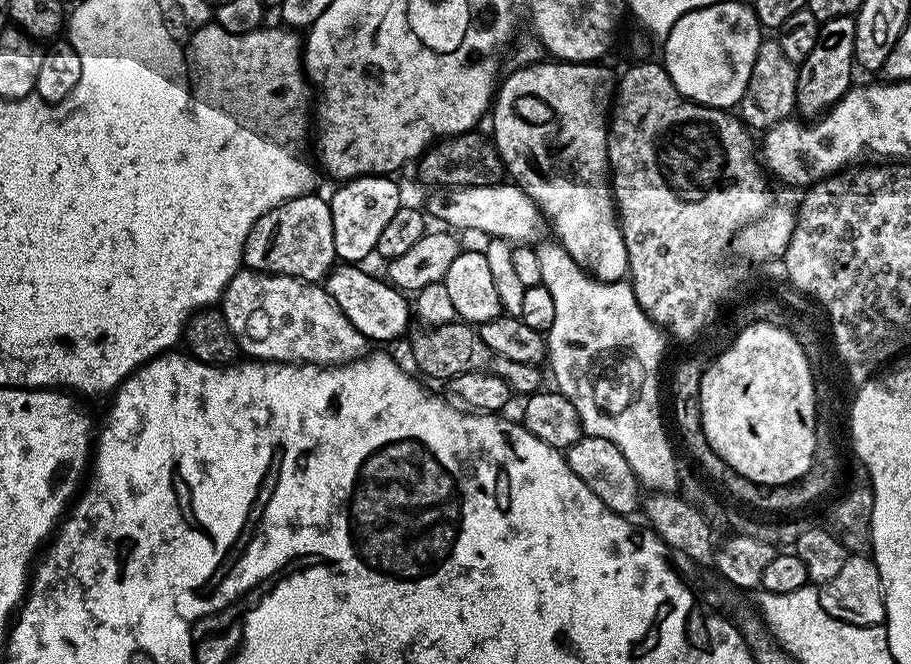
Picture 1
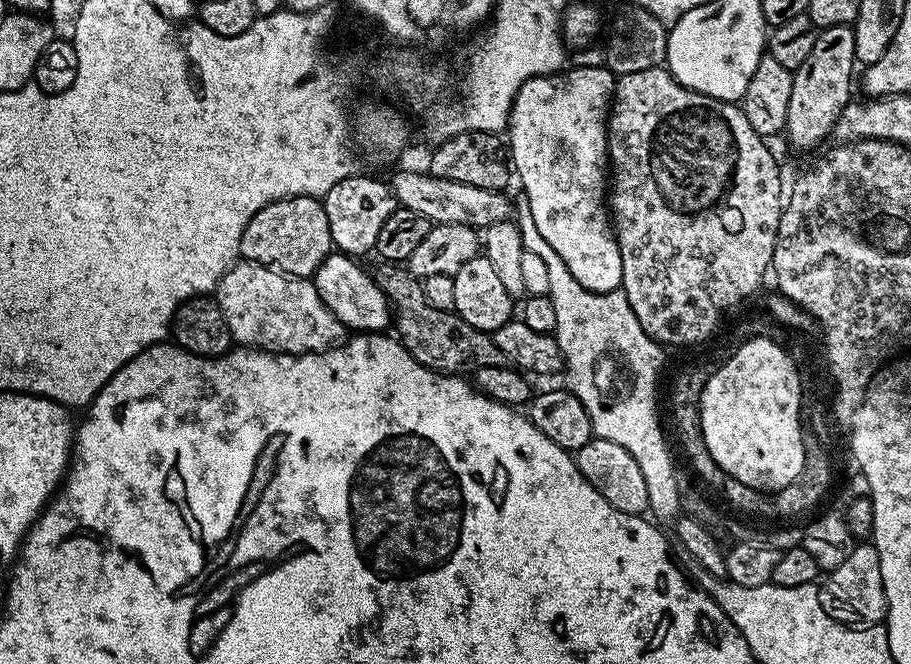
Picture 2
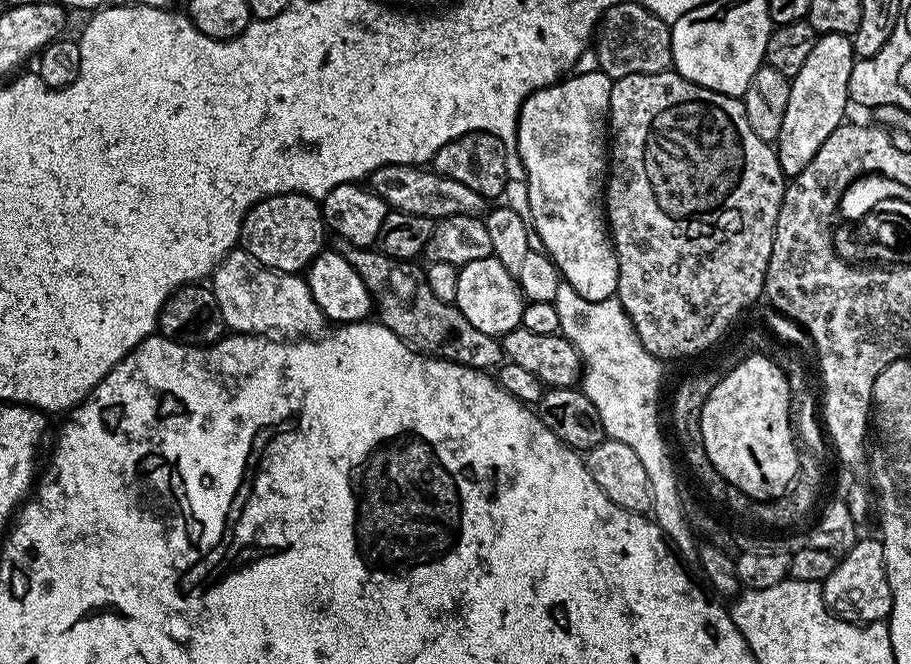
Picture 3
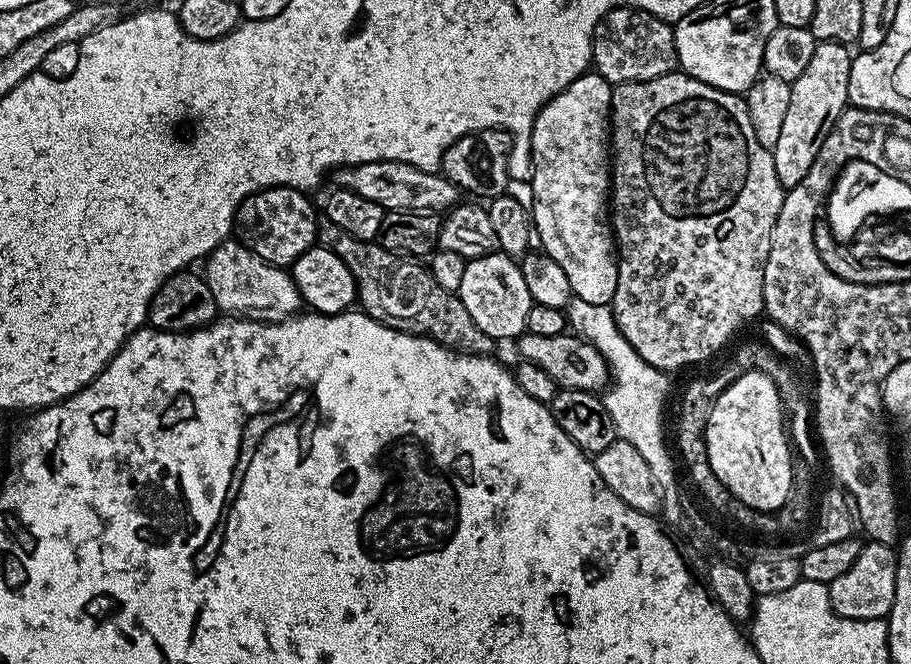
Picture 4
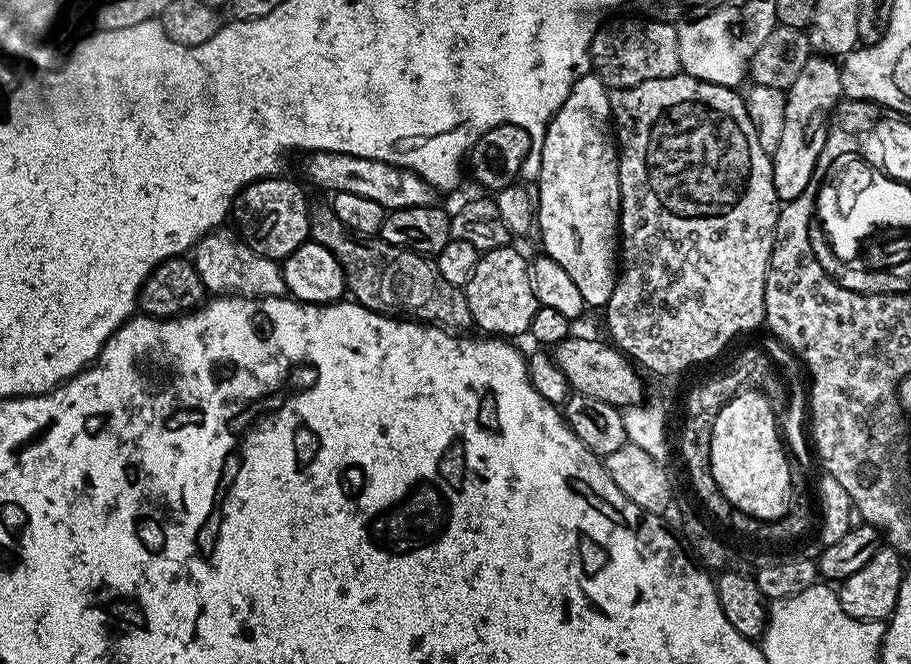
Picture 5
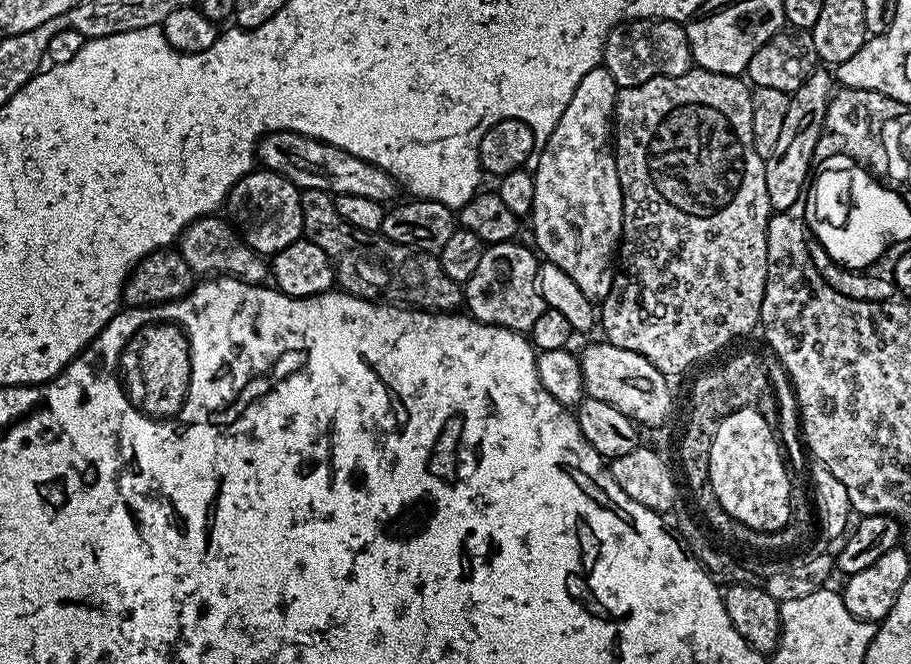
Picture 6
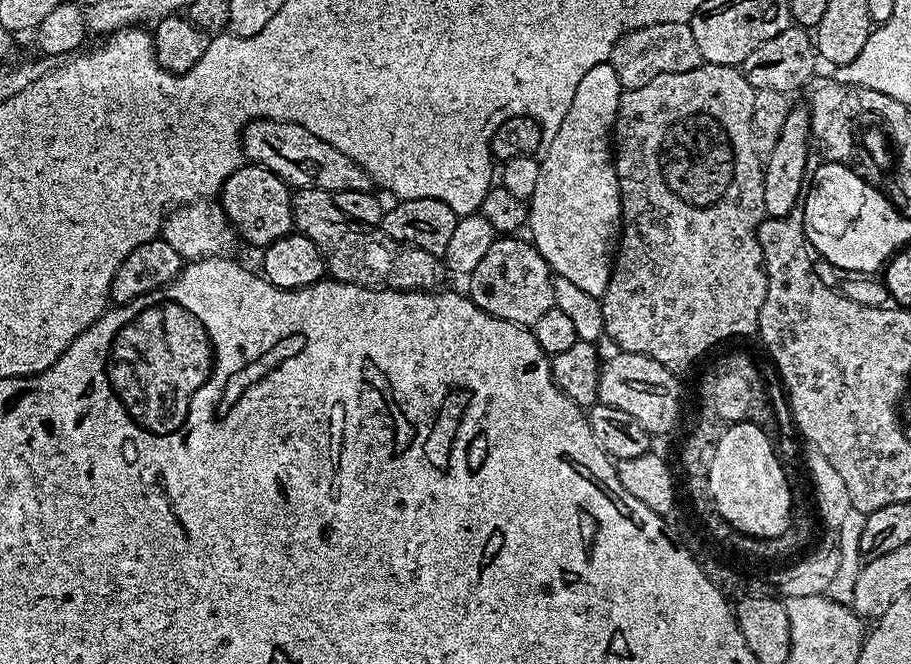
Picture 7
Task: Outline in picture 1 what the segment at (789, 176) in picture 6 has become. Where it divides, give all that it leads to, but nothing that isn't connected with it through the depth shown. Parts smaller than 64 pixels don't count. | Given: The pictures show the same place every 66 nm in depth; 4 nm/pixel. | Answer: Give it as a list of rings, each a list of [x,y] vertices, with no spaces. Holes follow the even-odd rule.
[[[839,16],[833,20],[823,21],[820,25],[818,42],[814,42],[814,50],[806,54],[806,58],[798,65],[798,90],[796,91],[796,112],[804,118],[819,118],[837,104],[853,87],[852,68],[856,51],[856,17]]]

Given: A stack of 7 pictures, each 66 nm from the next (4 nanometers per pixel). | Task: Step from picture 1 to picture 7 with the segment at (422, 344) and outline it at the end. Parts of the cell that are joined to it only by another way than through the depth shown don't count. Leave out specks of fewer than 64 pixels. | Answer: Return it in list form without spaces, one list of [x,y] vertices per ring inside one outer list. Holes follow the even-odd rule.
[[[321,188],[295,189],[292,192],[292,222],[295,231],[310,238],[310,242],[314,242],[314,246],[318,246],[324,259],[327,275],[333,280],[357,284],[363,288],[393,288],[399,292],[436,290],[443,285],[440,284],[443,282],[444,276],[446,277],[443,259],[437,258],[426,250],[418,250],[414,246],[398,242],[392,236],[387,236],[386,233],[380,231],[379,227],[359,224],[346,218],[346,214],[342,214],[342,210],[338,210],[338,206],[334,206],[331,192]]]

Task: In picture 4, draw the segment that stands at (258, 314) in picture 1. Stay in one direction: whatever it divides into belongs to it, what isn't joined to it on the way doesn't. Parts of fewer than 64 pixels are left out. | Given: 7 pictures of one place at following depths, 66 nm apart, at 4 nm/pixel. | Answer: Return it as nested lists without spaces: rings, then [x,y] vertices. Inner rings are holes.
[[[235,238],[223,240],[203,261],[202,275],[210,286],[210,294],[214,294],[217,309],[224,314],[268,314],[264,312],[284,312],[280,314],[296,314],[301,311],[302,301],[298,286],[292,280],[291,271],[277,268],[258,258],[245,245]]]

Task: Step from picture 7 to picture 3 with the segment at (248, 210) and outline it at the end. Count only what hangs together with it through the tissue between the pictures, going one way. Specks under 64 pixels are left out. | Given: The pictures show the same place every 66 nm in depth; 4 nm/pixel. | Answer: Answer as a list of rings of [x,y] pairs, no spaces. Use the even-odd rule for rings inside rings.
[[[283,192],[260,200],[240,223],[239,247],[273,272],[303,273],[318,253],[325,251],[324,213],[321,205],[309,196]]]

